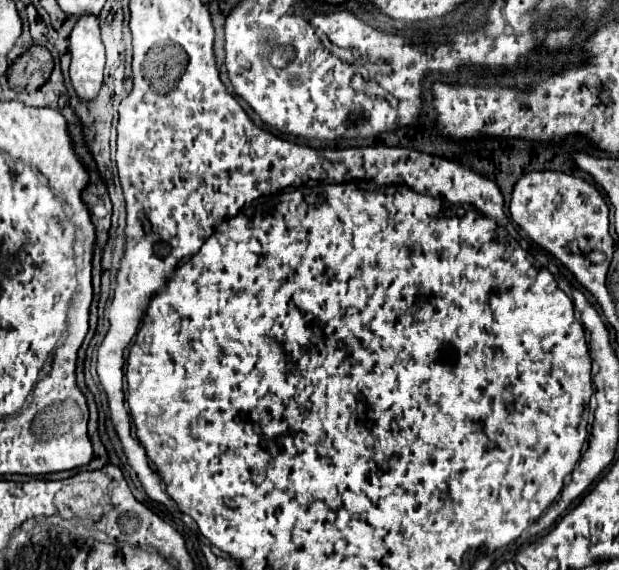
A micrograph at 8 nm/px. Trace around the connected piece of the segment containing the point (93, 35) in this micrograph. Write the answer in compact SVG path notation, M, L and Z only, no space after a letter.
M80 17L70 35L70 79L80 101L92 101L102 87L104 45L100 39L98 17Z

